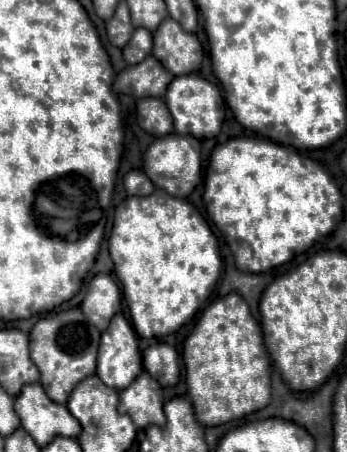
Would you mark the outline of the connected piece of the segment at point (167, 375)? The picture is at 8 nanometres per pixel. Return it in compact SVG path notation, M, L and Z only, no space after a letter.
M165 342L149 346L143 352L145 371L155 377L163 387L175 385L180 376L180 357L176 349Z

